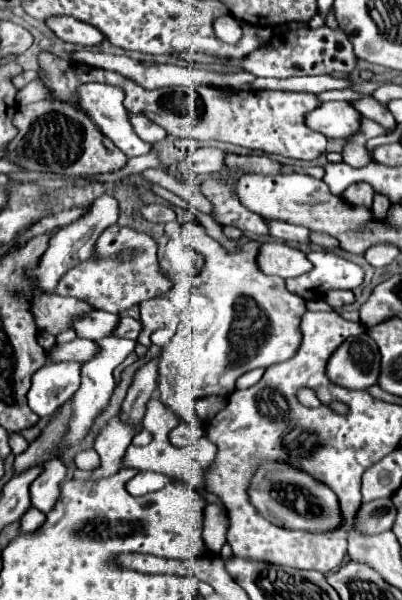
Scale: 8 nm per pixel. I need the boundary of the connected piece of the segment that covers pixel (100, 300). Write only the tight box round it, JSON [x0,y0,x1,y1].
[56,225,174,315]

